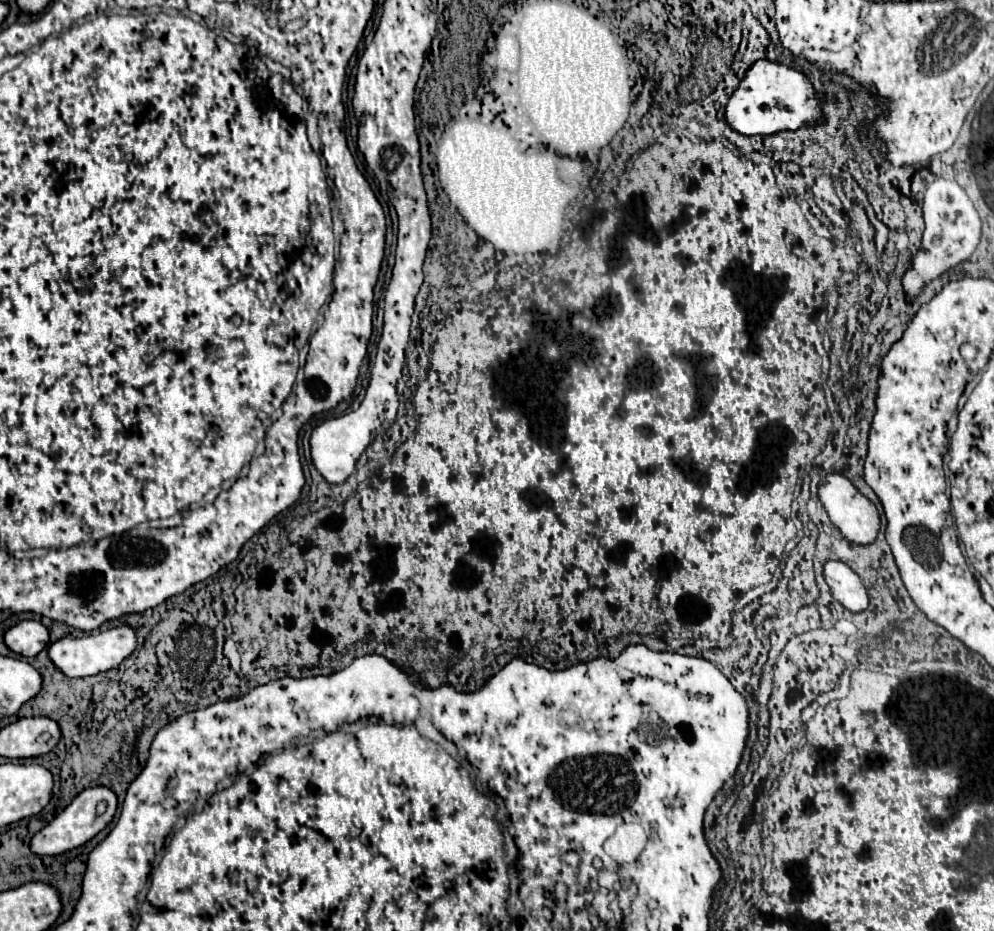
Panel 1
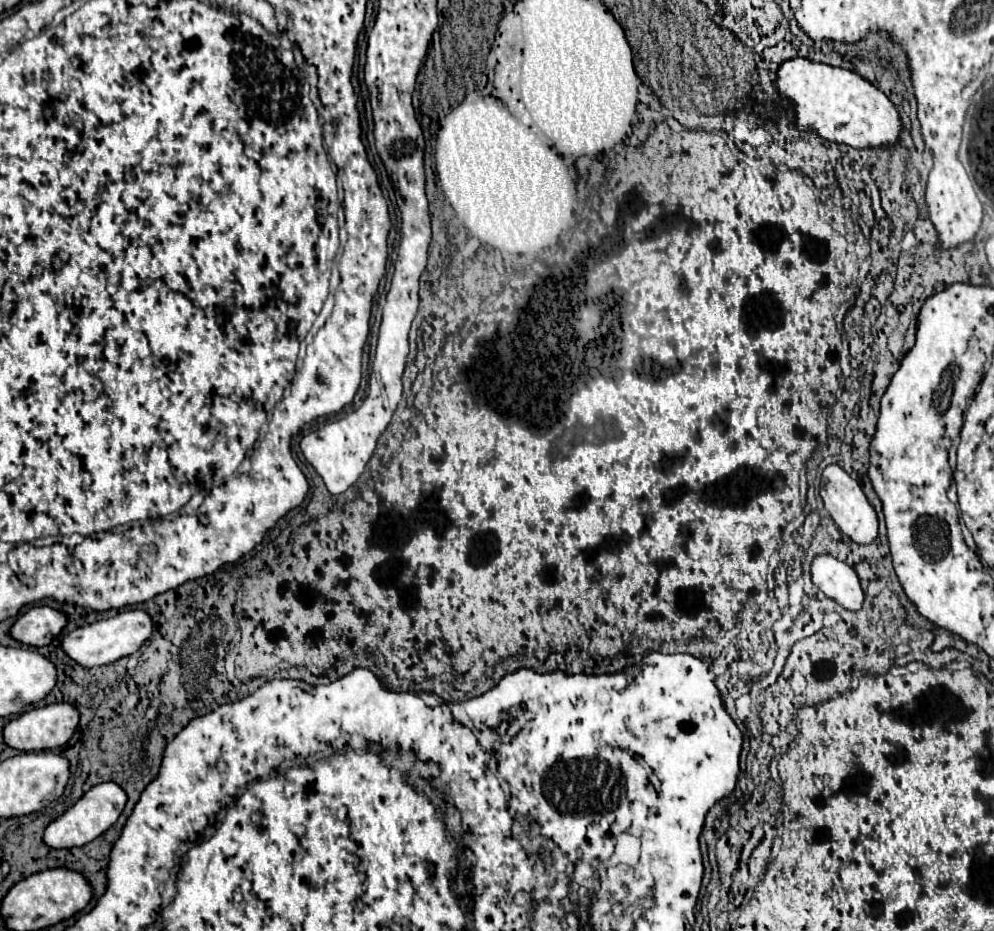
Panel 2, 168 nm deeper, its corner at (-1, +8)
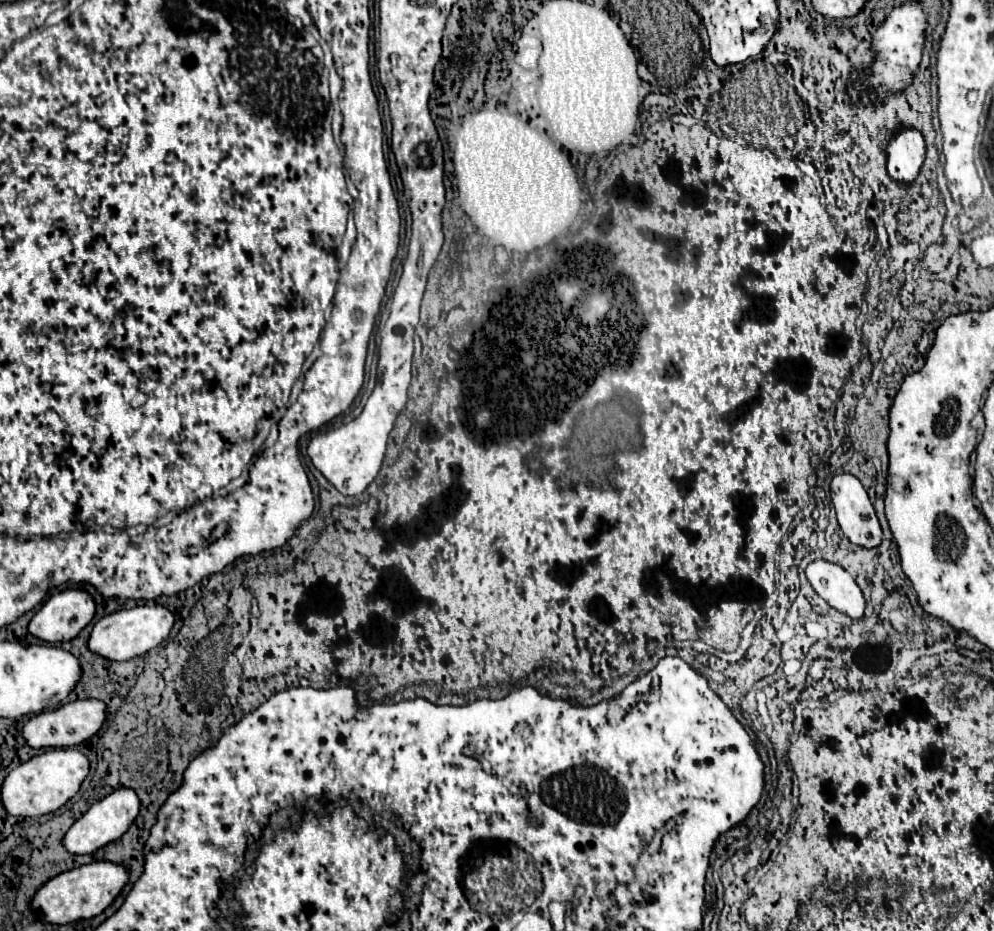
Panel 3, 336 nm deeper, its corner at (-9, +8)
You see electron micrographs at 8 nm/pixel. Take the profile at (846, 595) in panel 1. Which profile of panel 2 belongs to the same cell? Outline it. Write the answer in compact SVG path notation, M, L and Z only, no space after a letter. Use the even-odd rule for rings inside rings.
M829 554L817 556L811 566L813 584L829 598L845 606L847 610L861 610L865 592L861 588L859 576L843 560L837 560Z

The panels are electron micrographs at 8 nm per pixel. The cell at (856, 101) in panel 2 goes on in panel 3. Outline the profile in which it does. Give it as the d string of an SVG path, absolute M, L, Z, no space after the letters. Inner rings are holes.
M903 128L887 142L887 170L891 180L901 186L911 186L925 162L925 140L921 132Z

